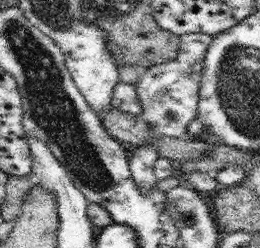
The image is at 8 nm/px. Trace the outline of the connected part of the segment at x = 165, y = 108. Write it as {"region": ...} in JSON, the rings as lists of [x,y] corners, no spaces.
{"region":[[[188,33],[179,36],[179,50],[172,61],[153,65],[141,71],[136,83],[142,106],[141,117],[149,123],[153,136],[185,137],[188,125],[197,117],[202,66],[212,40],[213,36],[206,33]]]}

